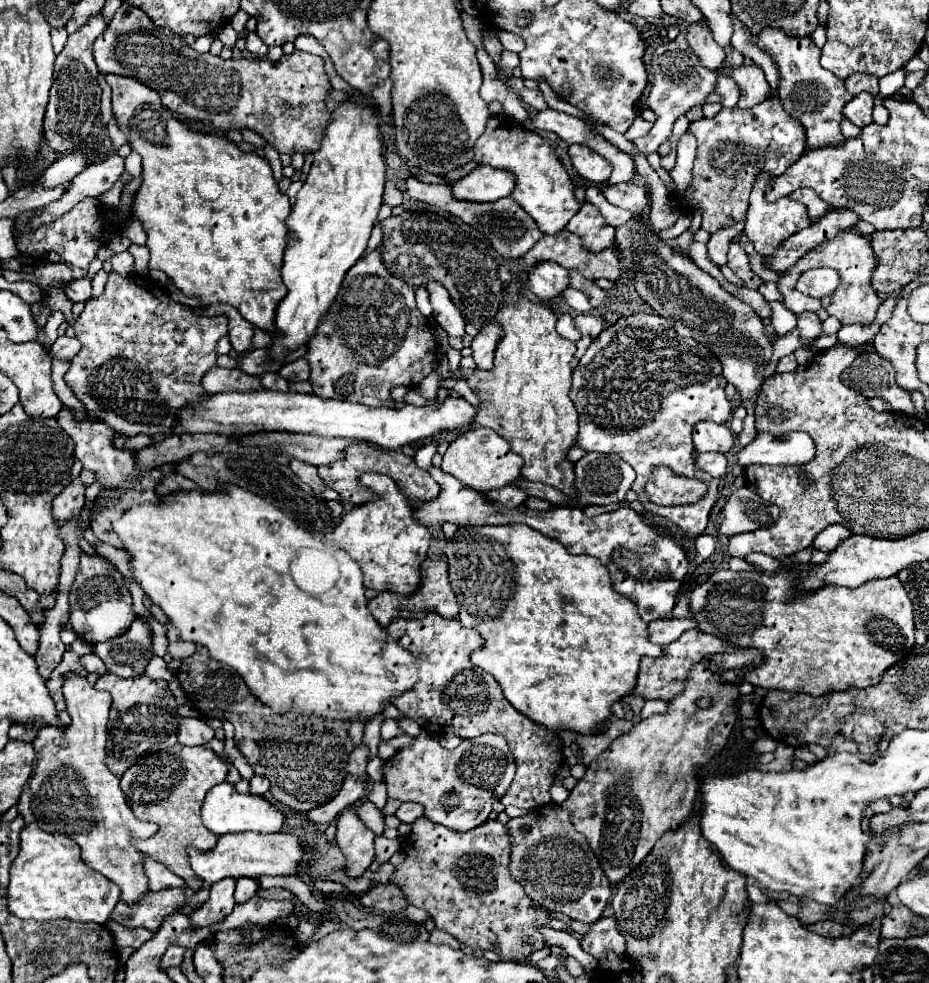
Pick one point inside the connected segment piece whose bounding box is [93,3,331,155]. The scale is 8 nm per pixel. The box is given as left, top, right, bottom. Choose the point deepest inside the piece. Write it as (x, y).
(235, 94)

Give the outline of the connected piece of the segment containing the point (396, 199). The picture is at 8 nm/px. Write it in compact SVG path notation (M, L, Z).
M387 181L387 183L385 183L385 199L383 199L383 201L385 201L389 207L401 205L403 197L401 197L401 191L395 187L393 181Z

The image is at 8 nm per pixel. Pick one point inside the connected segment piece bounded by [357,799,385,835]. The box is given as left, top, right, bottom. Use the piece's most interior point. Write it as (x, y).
(368, 812)

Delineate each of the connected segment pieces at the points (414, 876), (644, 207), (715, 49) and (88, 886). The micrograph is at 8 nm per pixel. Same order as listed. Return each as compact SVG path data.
M419 817L413 823L411 833L403 839L401 847L405 851L405 861L395 867L391 883L399 885L405 891L411 905L425 909L433 917L437 929L453 935L471 949L495 951L503 961L523 961L531 951L543 949L547 945L545 937L539 933L539 927L549 927L549 921L553 921L553 917L547 909L531 901L531 897L523 893L519 881L511 877L511 837L503 823L489 819L471 831L459 833L437 825L427 817Z
M635 173L635 179L629 183L609 186L606 182L599 186L605 199L617 207L631 209L637 215L645 215L649 211L649 199L645 193L645 179Z
M699 21L699 23L689 25L687 41L689 41L689 47L699 55L699 59L701 59L701 63L705 67L719 69L723 65L725 51L711 37L711 29L709 29L709 25L705 21Z
M25 825L21 831L19 855L11 865L11 877L7 885L7 909L19 919L51 921L93 921L107 923L111 911L119 901L119 887L89 869L81 859L81 847L59 833L47 833L39 825Z

